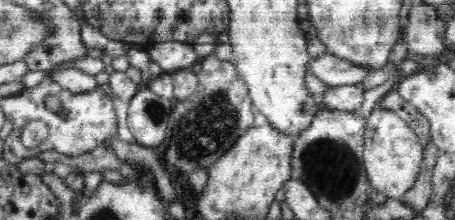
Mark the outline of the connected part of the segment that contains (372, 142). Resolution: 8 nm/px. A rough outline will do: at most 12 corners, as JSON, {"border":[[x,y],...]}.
{"border":[[394,111],[366,120],[370,184],[388,198],[407,193],[423,146]]}

